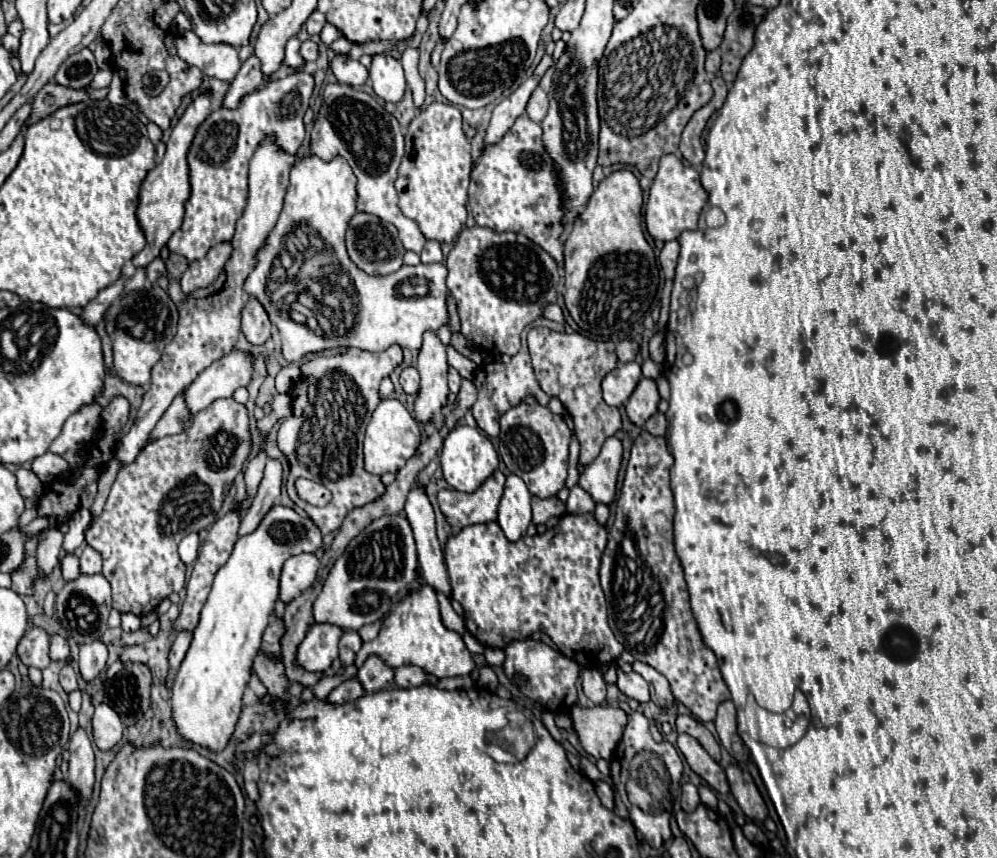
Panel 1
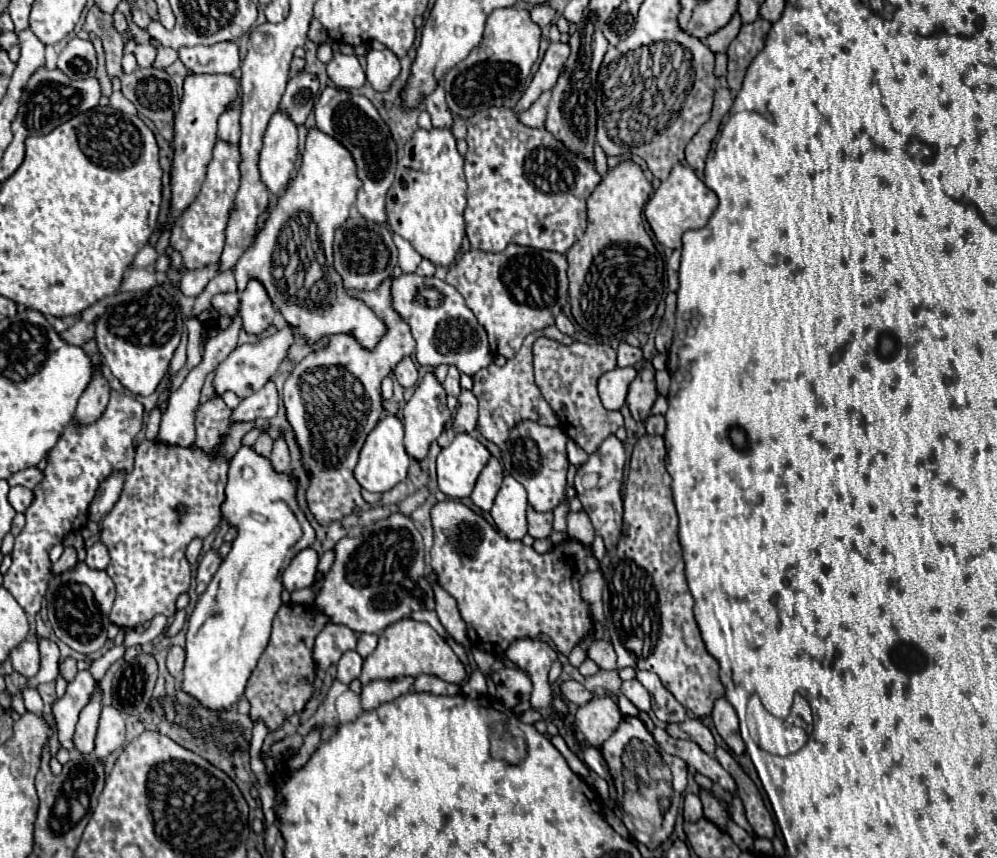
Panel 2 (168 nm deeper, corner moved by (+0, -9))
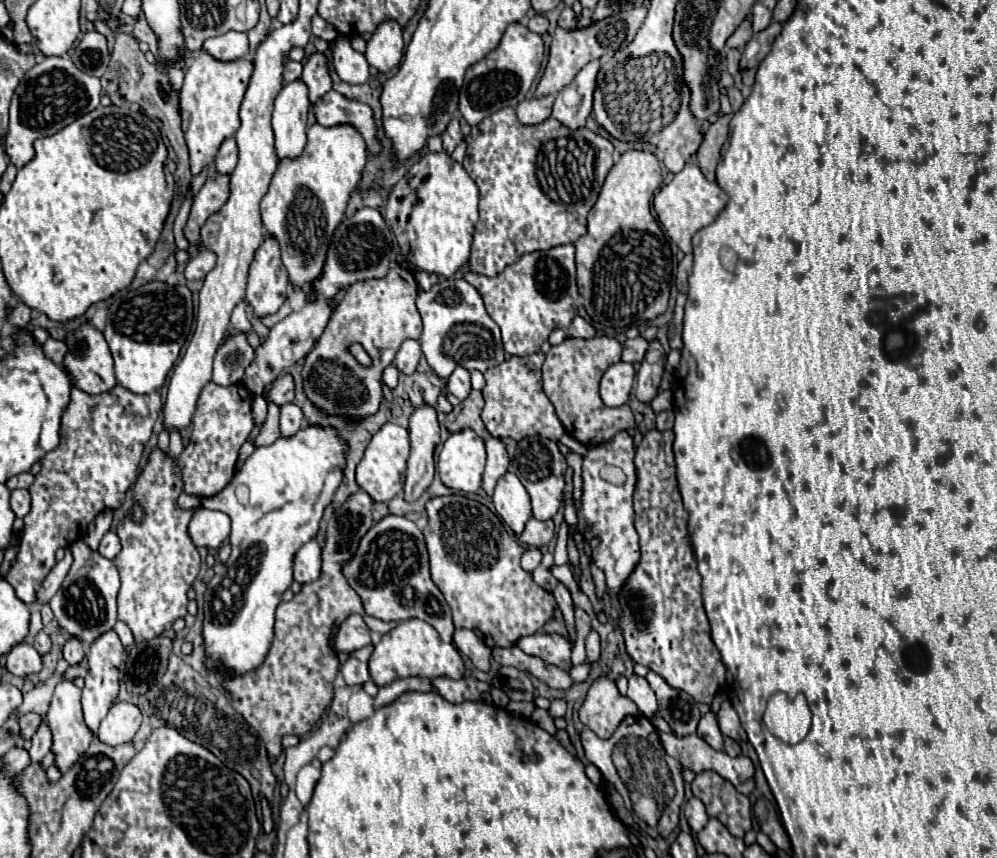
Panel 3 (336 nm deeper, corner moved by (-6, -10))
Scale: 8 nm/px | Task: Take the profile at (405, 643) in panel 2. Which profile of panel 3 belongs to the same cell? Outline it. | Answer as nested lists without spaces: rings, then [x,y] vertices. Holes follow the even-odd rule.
[[[407,619],[401,621],[395,629],[383,635],[383,639],[375,645],[375,651],[369,659],[369,673],[377,687],[389,685],[395,679],[401,677],[449,677],[449,679],[461,679],[465,673],[465,663],[461,659],[461,653],[455,645],[441,641],[439,633],[421,619]]]

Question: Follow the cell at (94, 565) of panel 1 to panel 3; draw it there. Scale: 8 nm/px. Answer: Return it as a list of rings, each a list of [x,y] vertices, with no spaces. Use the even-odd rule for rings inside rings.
[[[109,531],[101,543],[99,543],[99,549],[97,549],[105,559],[115,559],[117,553],[121,551],[121,543],[119,543],[119,537],[115,535],[115,531]]]

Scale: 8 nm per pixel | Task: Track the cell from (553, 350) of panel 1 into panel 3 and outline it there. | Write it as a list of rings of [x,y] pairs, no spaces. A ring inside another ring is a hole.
[[[567,337],[563,343],[553,345],[543,363],[543,391],[553,403],[565,431],[575,437],[585,447],[597,447],[613,439],[615,433],[631,429],[635,425],[633,413],[629,405],[621,407],[605,407],[599,397],[599,381],[609,365],[621,361],[621,343],[609,337],[593,337],[593,339],[571,339]]]

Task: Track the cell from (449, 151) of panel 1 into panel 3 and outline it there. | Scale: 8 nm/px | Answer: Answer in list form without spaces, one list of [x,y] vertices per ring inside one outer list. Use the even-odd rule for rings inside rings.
[[[445,149],[439,153],[429,151],[393,185],[387,197],[385,219],[395,233],[401,253],[411,263],[423,271],[451,277],[469,259],[473,227],[477,223],[477,203],[479,191],[465,167],[453,161]]]

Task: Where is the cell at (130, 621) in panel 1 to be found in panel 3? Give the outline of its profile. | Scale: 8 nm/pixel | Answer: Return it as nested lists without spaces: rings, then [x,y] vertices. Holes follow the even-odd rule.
[[[107,631],[105,635],[101,635],[89,649],[89,671],[85,675],[85,687],[83,687],[83,715],[85,715],[85,723],[89,727],[89,731],[95,735],[97,727],[101,723],[101,719],[107,715],[109,707],[115,703],[117,699],[117,691],[119,691],[119,665],[123,661],[123,645],[117,637],[115,631]]]

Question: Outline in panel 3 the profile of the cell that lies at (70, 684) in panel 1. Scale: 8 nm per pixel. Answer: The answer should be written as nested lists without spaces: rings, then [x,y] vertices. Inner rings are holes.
[[[71,637],[71,639],[65,643],[65,647],[63,647],[63,657],[65,657],[65,661],[67,661],[69,665],[79,665],[79,663],[83,661],[83,657],[85,657],[83,643],[81,643],[79,639]]]

